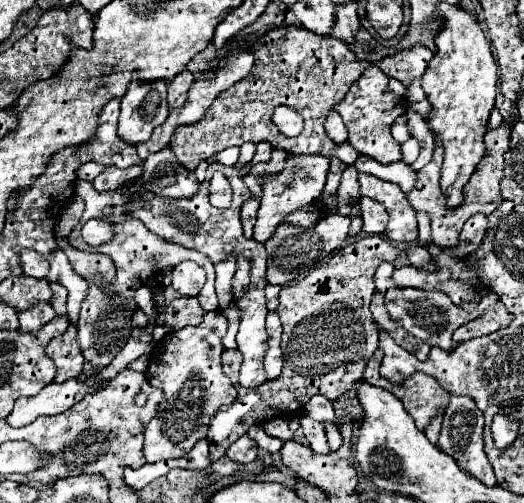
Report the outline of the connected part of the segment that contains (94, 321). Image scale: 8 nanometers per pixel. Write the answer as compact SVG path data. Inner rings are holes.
M78 180L76 182L76 194L80 194L82 200L86 200L86 210L84 210L78 226L70 232L68 242L74 244L74 248L78 248L78 250L106 254L116 264L116 280L108 288L100 290L94 284L90 284L90 292L88 292L84 304L82 304L82 310L80 310L80 320L76 322L76 330L78 330L76 340L78 340L80 348L82 348L84 358L94 368L102 368L102 366L110 364L110 360L122 350L122 346L130 338L130 332L132 332L130 316L134 314L134 308L136 308L134 290L140 288L142 284L146 284L150 278L158 278L168 266L176 266L176 264L180 264L184 260L194 260L196 264L202 266L206 271L206 282L196 298L202 304L204 310L216 310L218 308L215 290L215 268L208 256L204 256L204 254L200 254L196 250L182 248L178 244L170 244L170 242L162 240L160 236L152 234L140 220L132 220L130 216L122 216L126 212L126 208L124 208L126 200L122 200L118 196L118 192L98 192L98 190L94 190L92 182ZM98 216L102 216L102 218L108 216L116 224L116 234L114 234L110 244L102 244L98 248L92 248L92 246L84 244L84 240L80 236L80 226L86 220L98 218Z

